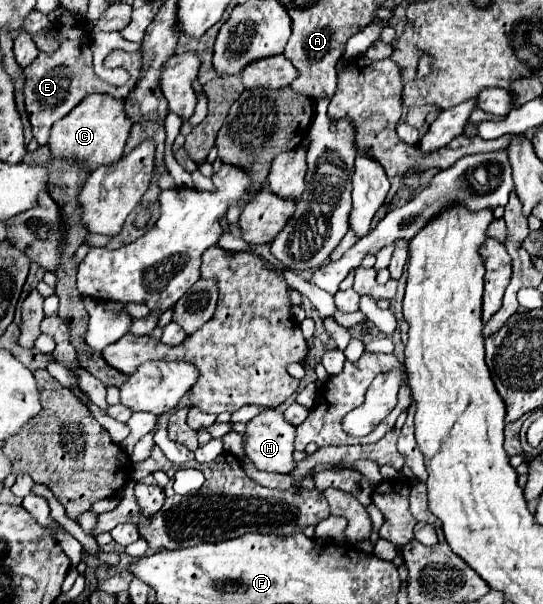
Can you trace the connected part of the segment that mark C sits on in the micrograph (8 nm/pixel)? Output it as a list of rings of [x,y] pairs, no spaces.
[[[97,92],[89,94],[89,98],[83,98],[81,106],[77,106],[73,114],[67,114],[53,124],[47,144],[53,156],[75,158],[77,162],[85,162],[85,166],[95,170],[103,164],[113,164],[123,156],[131,126],[133,124],[129,122],[129,118],[125,118],[125,100],[109,98],[109,94]]]

